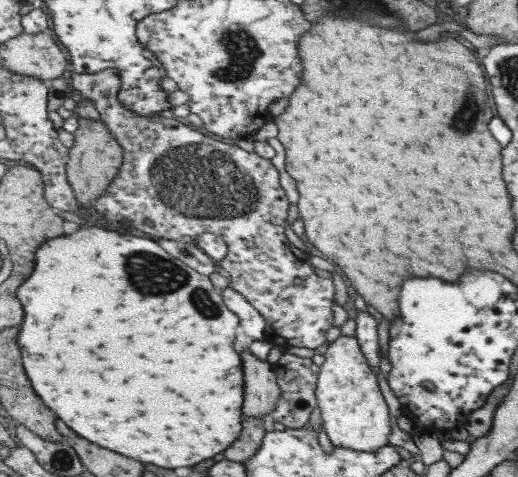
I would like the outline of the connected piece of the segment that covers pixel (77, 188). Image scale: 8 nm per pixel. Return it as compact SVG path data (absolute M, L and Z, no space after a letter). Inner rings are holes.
M80 118L80 125L75 132L75 145L71 148L70 158L68 161L69 182L72 184L76 196L80 198L82 208L86 208L90 220L96 221L98 216L97 201L104 197L119 177L125 161L125 152L122 142L116 140L116 134L106 128L102 120L93 120ZM100 121L100 124L96 124Z

